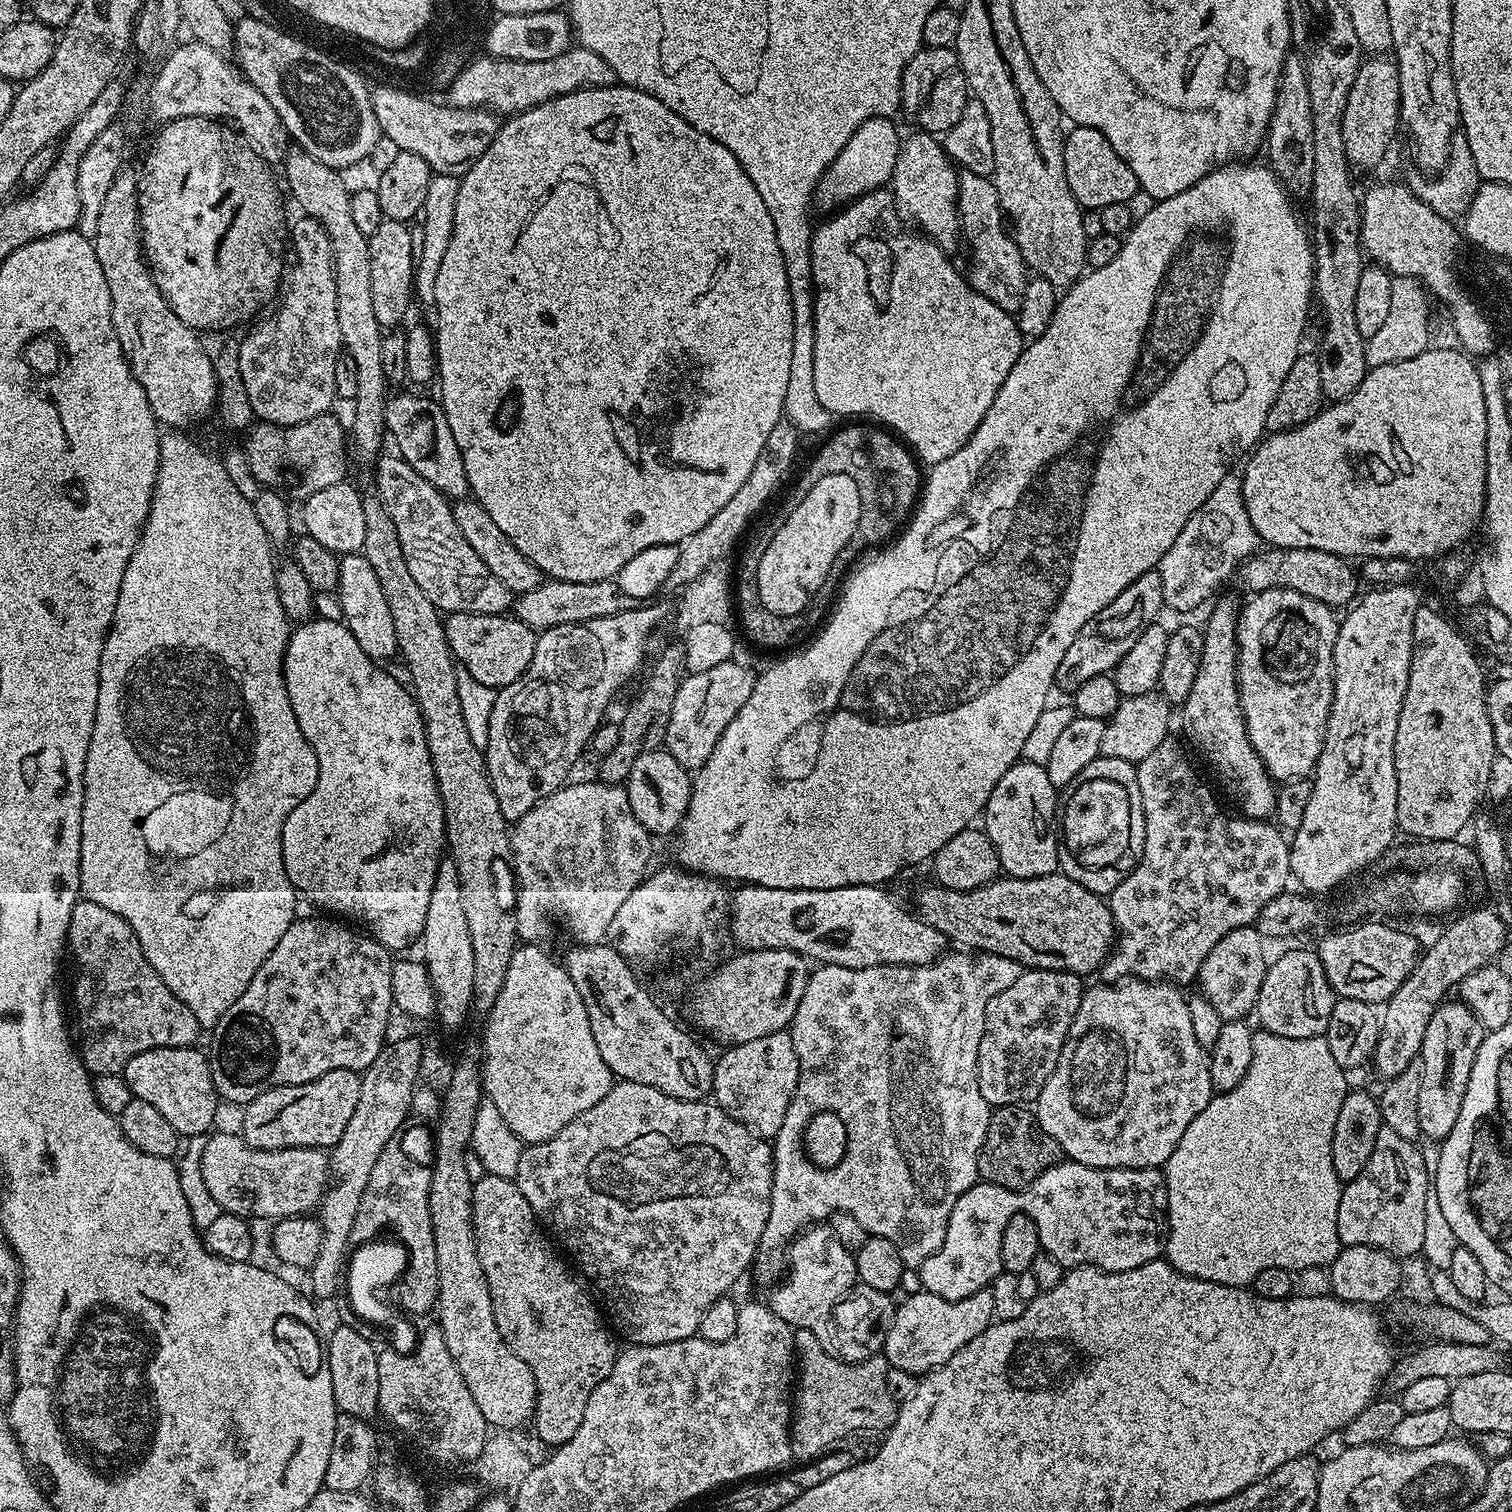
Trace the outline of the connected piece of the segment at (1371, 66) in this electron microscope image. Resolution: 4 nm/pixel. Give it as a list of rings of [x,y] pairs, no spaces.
[[[1384,54],[1373,55],[1360,65],[1342,114],[1342,146],[1346,148],[1349,165],[1353,169],[1378,167],[1392,144],[1392,135],[1400,127],[1400,75],[1395,59]]]

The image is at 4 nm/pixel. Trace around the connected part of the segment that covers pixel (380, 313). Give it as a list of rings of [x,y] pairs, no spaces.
[[[385,218],[374,230],[374,234],[368,237],[370,246],[370,286],[374,293],[374,315],[378,318],[381,329],[392,330],[404,320],[408,307],[414,304],[414,277],[416,274],[417,253],[414,251],[414,232],[403,220],[389,220]]]

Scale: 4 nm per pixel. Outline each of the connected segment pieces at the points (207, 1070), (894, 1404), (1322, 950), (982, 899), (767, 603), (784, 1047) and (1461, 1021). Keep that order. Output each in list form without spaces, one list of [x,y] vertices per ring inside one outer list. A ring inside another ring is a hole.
[[[193,1046],[146,1050],[146,1054],[134,1054],[134,1058],[126,1062],[122,1073],[133,1097],[150,1102],[150,1106],[156,1107],[165,1116],[166,1122],[170,1122],[170,1126],[174,1126],[174,1130],[184,1138],[204,1136],[216,1120],[218,1097],[212,1066],[209,1057],[205,1053],[203,1056],[198,1049]]]
[[[795,1329],[794,1356],[798,1361],[798,1379],[794,1384],[790,1435],[793,1457],[800,1462],[823,1456],[858,1430],[887,1433],[896,1421],[898,1402],[886,1387],[888,1359],[882,1354],[873,1354],[857,1364],[848,1364],[839,1355],[828,1351],[810,1329]]]
[[[1360,922],[1355,926],[1348,926],[1352,928],[1348,928],[1345,932],[1332,932],[1328,937],[1325,938],[1324,941],[1318,945],[1318,951],[1320,954],[1320,961],[1322,962],[1322,966],[1326,970],[1326,978],[1330,982],[1330,986],[1332,987],[1333,992],[1336,993],[1337,997],[1346,999],[1346,1000],[1357,1000],[1358,1002],[1366,1002],[1367,1004],[1373,1006],[1383,1005],[1388,999],[1392,997],[1394,994],[1394,990],[1398,990],[1398,986],[1402,986],[1402,982],[1406,982],[1406,978],[1409,974],[1412,973],[1414,969],[1416,969],[1416,961],[1420,959],[1422,955],[1422,944],[1419,944],[1418,941],[1415,940],[1414,937],[1411,936],[1408,932],[1403,932],[1400,928],[1391,928],[1390,925],[1386,924],[1388,922],[1380,922],[1384,924],[1368,924],[1372,922]]]
[[[1054,871],[1042,878],[1014,880],[997,878],[986,886],[974,890],[950,890],[939,886],[924,888],[916,896],[915,911],[934,930],[942,930],[949,942],[975,950],[980,954],[1001,956],[1016,960],[1025,969],[1045,968],[1059,972],[1074,972],[1077,976],[1087,977],[1087,972],[1095,973],[1108,959],[1118,935],[1116,919],[1108,908],[1105,897],[1095,896],[1086,886],[1074,882],[1070,877]]]
[[[835,472],[826,474],[811,487],[809,494],[803,499],[794,512],[786,519],[774,538],[767,546],[761,562],[758,565],[758,594],[762,598],[764,609],[772,613],[773,617],[796,616],[809,603],[813,603],[816,592],[824,587],[826,574],[830,574],[830,566],[834,566],[834,558],[838,558],[838,550],[850,542],[854,530],[858,526],[860,517],[860,499],[858,486],[850,474]]]
[[[791,1031],[766,1034],[766,1038],[754,1038],[754,1042],[742,1042],[725,1047],[724,1052],[714,1064],[714,1082],[712,1096],[714,1103],[730,1118],[742,1122],[761,1138],[775,1138],[782,1126],[782,1118],[786,1118],[786,1106],[790,1106],[790,1098],[794,1098],[794,1090],[798,1086],[798,1054],[794,1050]]]
[[[1452,999],[1441,1002],[1434,1014],[1430,1014],[1426,1038],[1422,1038],[1418,1057],[1422,1062],[1422,1086],[1418,1089],[1418,1126],[1421,1133],[1432,1142],[1442,1142],[1450,1130],[1454,1130],[1454,1122],[1458,1122],[1458,1110],[1462,1110],[1462,1098],[1470,1082],[1470,1070],[1474,1070],[1474,1058],[1486,1035],[1485,1028],[1480,1025],[1475,1014],[1459,999]]]

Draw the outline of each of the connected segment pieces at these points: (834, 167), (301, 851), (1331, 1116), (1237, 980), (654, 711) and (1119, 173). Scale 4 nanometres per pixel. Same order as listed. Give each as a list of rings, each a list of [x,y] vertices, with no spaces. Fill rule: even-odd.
[[[875,116],[867,119],[850,136],[850,141],[846,142],[841,154],[827,168],[814,189],[817,206],[819,204],[825,212],[835,211],[866,193],[879,191],[891,181],[902,143],[892,123],[889,117]]]
[[[309,618],[297,623],[291,629],[288,645],[284,651],[284,681],[286,690],[290,694],[290,706],[294,706],[294,718],[298,718],[298,730],[302,730],[306,742],[310,742],[318,758],[318,782],[311,794],[302,802],[298,802],[294,810],[290,810],[290,818],[286,818],[282,826],[282,862],[286,866],[286,874],[290,882],[303,899],[305,896],[306,899],[313,900],[318,907],[325,908],[325,910],[320,909],[325,913],[335,914],[349,921],[361,920],[365,924],[363,927],[383,948],[389,950],[408,948],[419,941],[424,929],[426,906],[430,906],[430,890],[434,890],[434,878],[446,848],[444,807],[436,785],[436,774],[428,749],[424,719],[420,708],[416,705],[415,695],[405,685],[404,689],[390,673],[383,672],[380,669],[383,667],[377,661],[367,656],[344,622],[339,619],[337,621],[316,619]]]
[[[1263,1030],[1254,1035],[1254,1059],[1250,1062],[1250,1070],[1238,1086],[1229,1092],[1213,1095],[1212,1101],[1186,1126],[1186,1134],[1182,1134],[1182,1142],[1170,1154],[1170,1158],[1162,1165],[1166,1190],[1168,1191],[1168,1211],[1166,1213],[1166,1239],[1164,1256],[1168,1263],[1187,1276],[1202,1278],[1206,1282],[1225,1284],[1235,1288],[1251,1285],[1252,1280],[1267,1268],[1320,1268],[1331,1265],[1342,1247],[1338,1238],[1338,1202],[1342,1191],[1342,1181],[1334,1170],[1332,1157],[1332,1139],[1334,1126],[1338,1122],[1338,1110],[1342,1110],[1342,1102],[1350,1091],[1350,1084],[1345,1069],[1334,1062],[1334,1054],[1330,1054],[1330,1046],[1323,1036],[1310,1038],[1282,1038],[1273,1032]]]
[[[1255,927],[1235,928],[1230,930],[1230,934],[1226,934],[1226,938],[1222,938],[1222,942],[1218,942],[1218,946],[1214,946],[1214,950],[1210,950],[1210,954],[1206,954],[1206,962],[1202,962],[1200,974],[1198,977],[1198,985],[1200,984],[1202,995],[1207,998],[1214,1010],[1218,1010],[1218,1014],[1225,1020],[1244,1020],[1245,1017],[1255,1009],[1258,1002],[1258,990],[1262,990],[1262,978],[1266,978],[1266,970],[1269,961],[1264,960],[1264,947],[1266,941],[1264,937],[1256,933]]]
[[[683,643],[672,644],[656,660],[652,673],[644,680],[640,693],[632,700],[632,705],[624,712],[624,717],[618,720],[620,733],[618,746],[607,754],[601,755],[600,773],[598,779],[601,784],[623,785],[628,779],[634,762],[647,751],[659,749],[666,738],[666,726],[670,726],[670,710],[674,710],[674,698],[678,694],[680,681],[686,675],[686,648]]]
[[[1073,127],[1064,138],[1064,169],[1066,182],[1079,202],[1081,209],[1099,210],[1115,204],[1126,204],[1138,190],[1136,175],[1126,162],[1106,142],[1106,138],[1093,128]]]

